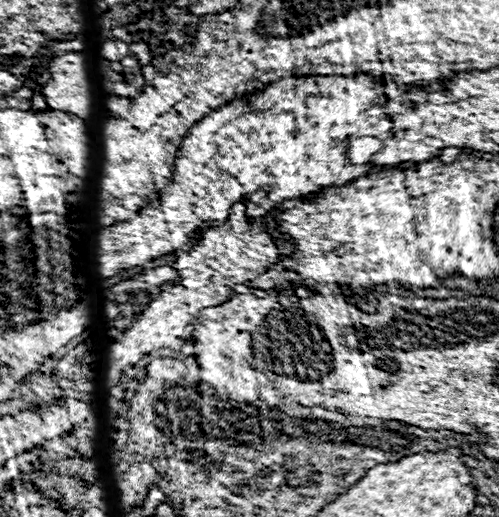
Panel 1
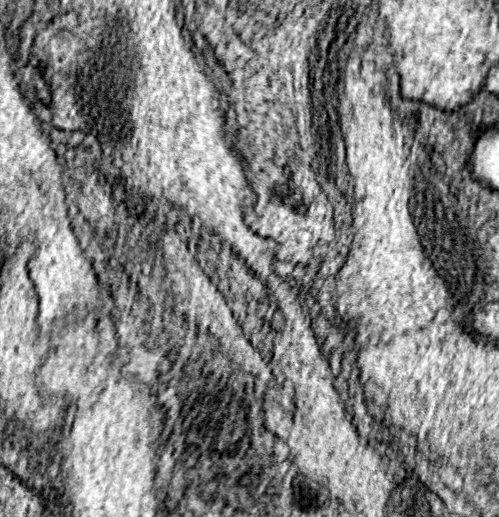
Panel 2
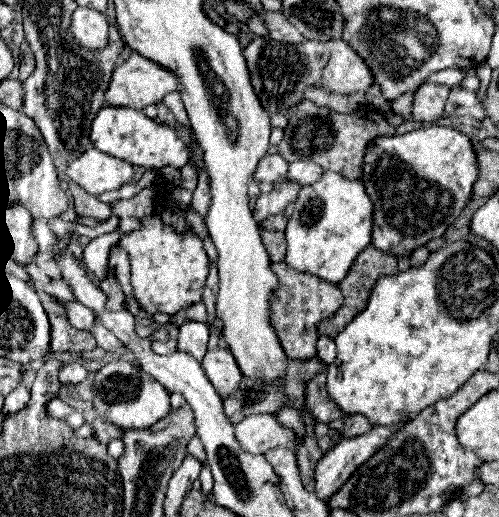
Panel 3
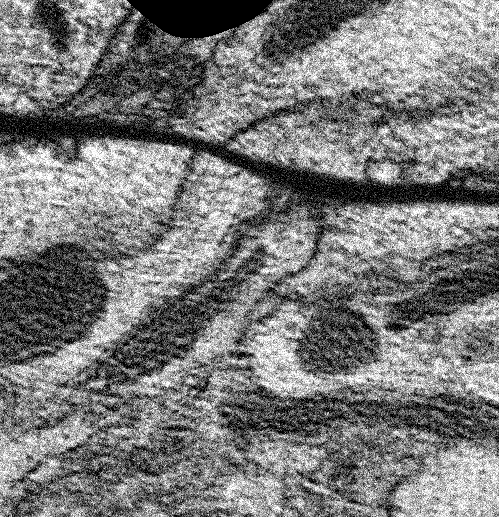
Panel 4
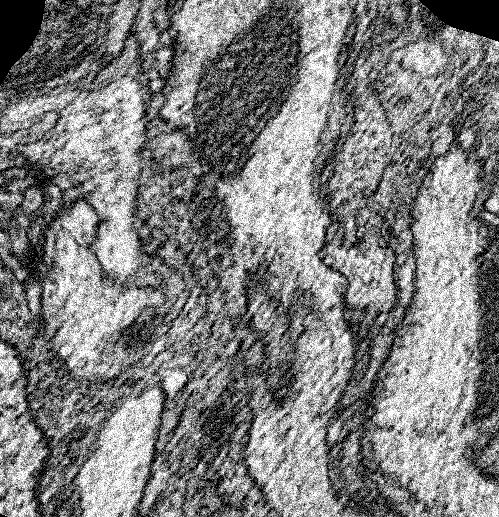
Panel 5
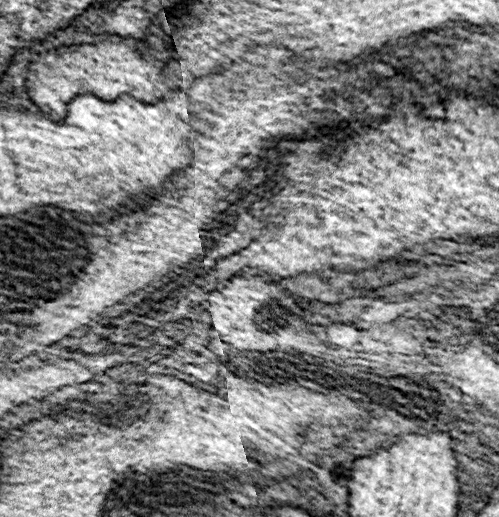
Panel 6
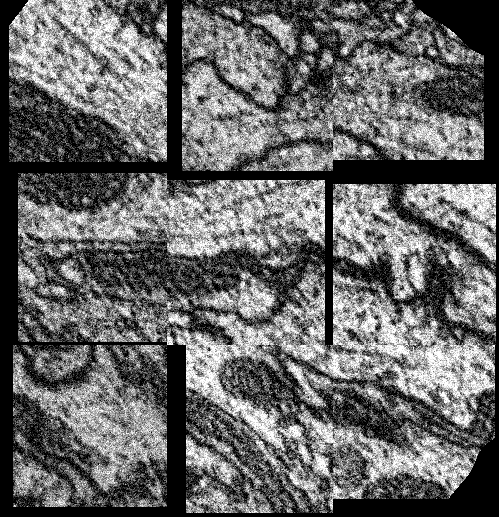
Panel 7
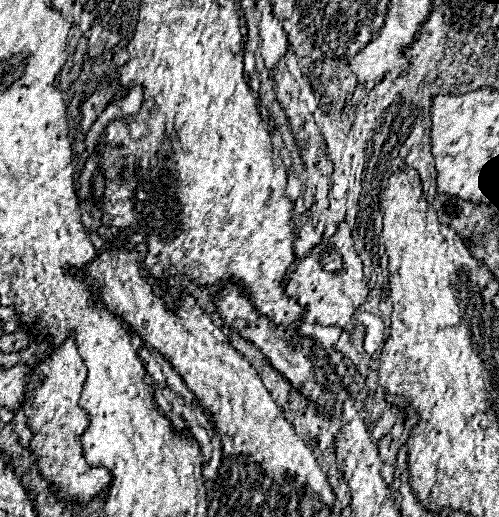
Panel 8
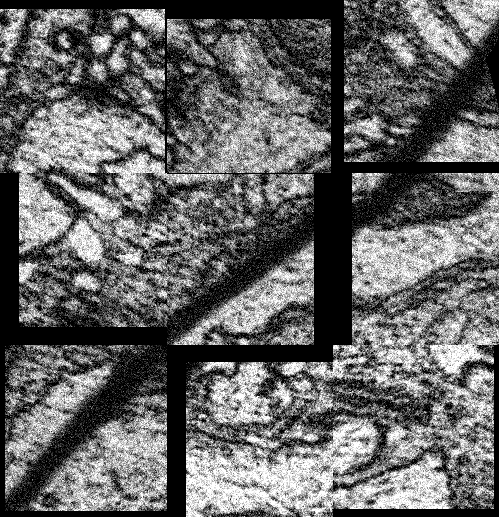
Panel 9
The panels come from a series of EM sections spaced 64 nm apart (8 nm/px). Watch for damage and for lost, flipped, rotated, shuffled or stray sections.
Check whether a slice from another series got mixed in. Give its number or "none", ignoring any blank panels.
3

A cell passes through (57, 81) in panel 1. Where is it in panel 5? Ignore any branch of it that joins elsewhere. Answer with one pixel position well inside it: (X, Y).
(101, 330)

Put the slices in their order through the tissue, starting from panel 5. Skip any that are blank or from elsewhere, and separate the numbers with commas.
5, 9, 2, 8, 6, 7, 4, 1

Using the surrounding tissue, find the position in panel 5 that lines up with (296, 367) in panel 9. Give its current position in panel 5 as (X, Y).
(348, 214)

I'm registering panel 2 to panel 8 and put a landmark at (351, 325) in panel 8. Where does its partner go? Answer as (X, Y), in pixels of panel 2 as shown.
(307, 258)

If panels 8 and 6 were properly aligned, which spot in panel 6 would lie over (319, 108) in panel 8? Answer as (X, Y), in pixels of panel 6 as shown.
(425, 314)

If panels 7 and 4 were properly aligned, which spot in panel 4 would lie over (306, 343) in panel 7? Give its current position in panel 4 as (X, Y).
(359, 243)

